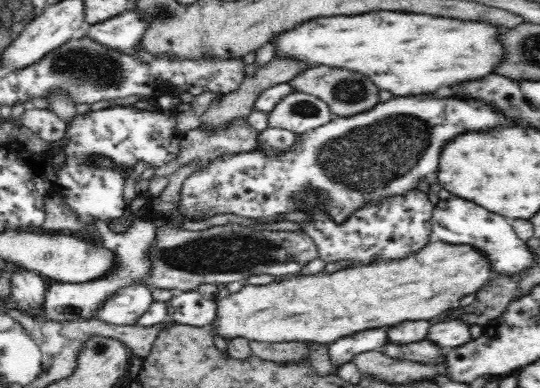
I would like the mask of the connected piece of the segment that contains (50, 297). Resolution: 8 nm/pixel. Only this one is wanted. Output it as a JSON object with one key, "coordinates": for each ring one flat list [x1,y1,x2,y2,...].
{"coordinates":[[140,217,137,218,124,232,115,232,109,228,106,222,93,221,96,223,98,237,101,237,101,245,114,255,112,268,95,279,85,283,61,283,49,282,45,292,44,302,40,309,43,320,65,323,65,321,79,321,82,319,97,319,99,309,121,289,143,285,151,273,153,273,153,262,151,254,156,249,159,228,155,219]]}

